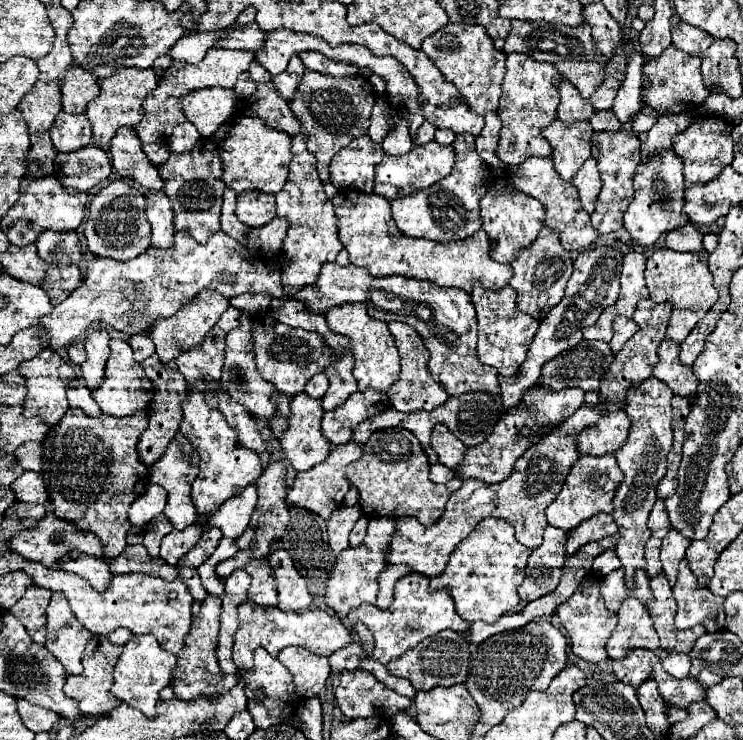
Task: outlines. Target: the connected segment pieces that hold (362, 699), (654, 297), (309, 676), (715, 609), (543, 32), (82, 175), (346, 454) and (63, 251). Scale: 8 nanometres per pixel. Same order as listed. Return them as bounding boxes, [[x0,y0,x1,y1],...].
[[336,670,412,718],[646,248,718,344],[278,646,330,698],[672,564,724,632],[504,20,606,98],[54,146,112,192],[286,440,362,520],[36,232,84,266]]

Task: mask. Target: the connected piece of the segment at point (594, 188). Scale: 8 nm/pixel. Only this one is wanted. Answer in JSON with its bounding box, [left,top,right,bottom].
[572,158,600,214]

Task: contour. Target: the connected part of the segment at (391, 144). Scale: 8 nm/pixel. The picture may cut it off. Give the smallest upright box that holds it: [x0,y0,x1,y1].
[382,118,412,156]

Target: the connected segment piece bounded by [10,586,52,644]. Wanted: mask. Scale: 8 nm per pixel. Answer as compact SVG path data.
M30 586L26 588L26 594L10 608L10 612L26 626L36 644L44 644L46 640L46 609L51 596L49 590Z

